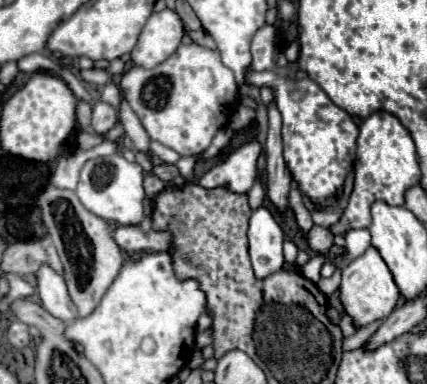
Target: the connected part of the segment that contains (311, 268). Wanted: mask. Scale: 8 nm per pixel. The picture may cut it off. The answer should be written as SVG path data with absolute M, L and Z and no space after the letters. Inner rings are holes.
M310 257L310 261L302 267L302 275L304 275L306 279L318 283L318 281L320 281L320 269L322 269L324 263L326 263L324 257Z

